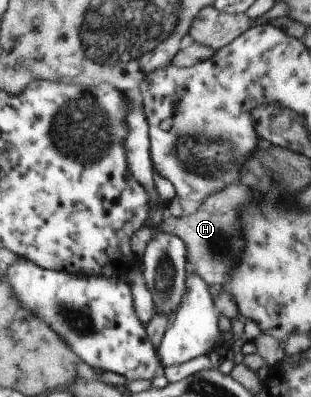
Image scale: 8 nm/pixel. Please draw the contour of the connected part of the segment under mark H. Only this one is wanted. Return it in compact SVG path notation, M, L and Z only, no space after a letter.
M231 182L231 186L227 186L227 190L221 189L211 193L200 204L188 208L183 216L175 218L165 213L155 226L143 226L139 232L133 234L131 248L133 248L137 257L142 259L147 244L157 234L164 233L179 237L186 248L187 270L192 270L191 273L198 274L199 278L207 283L207 286L211 286L211 284L221 285L221 292L215 300L215 306L219 307L220 314L229 319L233 317L240 318L238 307L235 306L234 299L230 297L224 286L230 270L235 269L241 256L241 250L243 250L241 228L239 228L239 222L237 222L237 206L241 206L243 202L247 202L253 196L255 196L253 192L249 196L249 188L245 188L237 182Z

